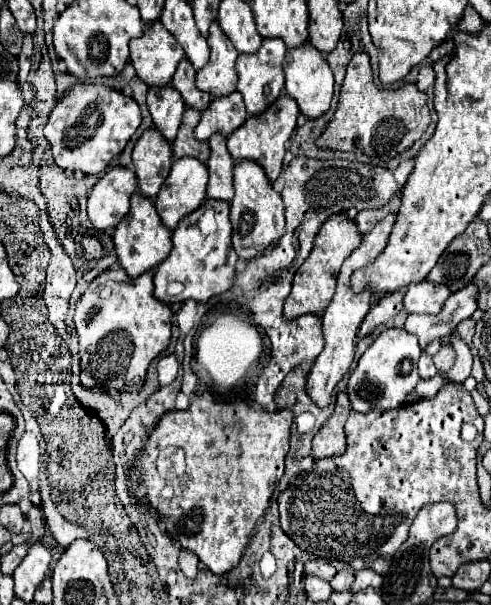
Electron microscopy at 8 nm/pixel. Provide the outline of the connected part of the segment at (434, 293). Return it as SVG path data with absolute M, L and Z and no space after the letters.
M427 280L409 284L403 300L403 310L407 314L437 314L443 302L449 298L449 294L449 288Z

